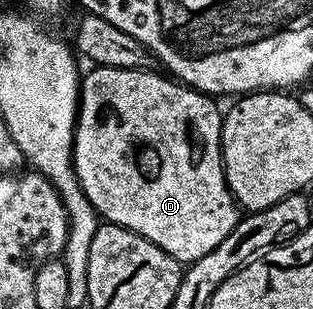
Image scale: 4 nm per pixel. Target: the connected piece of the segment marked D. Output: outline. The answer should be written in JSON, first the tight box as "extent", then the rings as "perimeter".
{"extent":[71,67,241,265],"perimeter":[[[95,67],[84,74],[79,89],[79,118],[75,120],[75,141],[71,145],[71,153],[75,164],[75,172],[79,178],[85,197],[94,205],[95,212],[106,222],[116,223],[130,231],[136,231],[141,237],[153,241],[165,253],[169,253],[181,265],[196,263],[205,253],[217,249],[229,233],[239,224],[241,208],[231,196],[227,187],[227,178],[223,172],[223,115],[214,98],[186,86],[166,74],[159,75],[158,70],[121,69],[120,67]]]}

